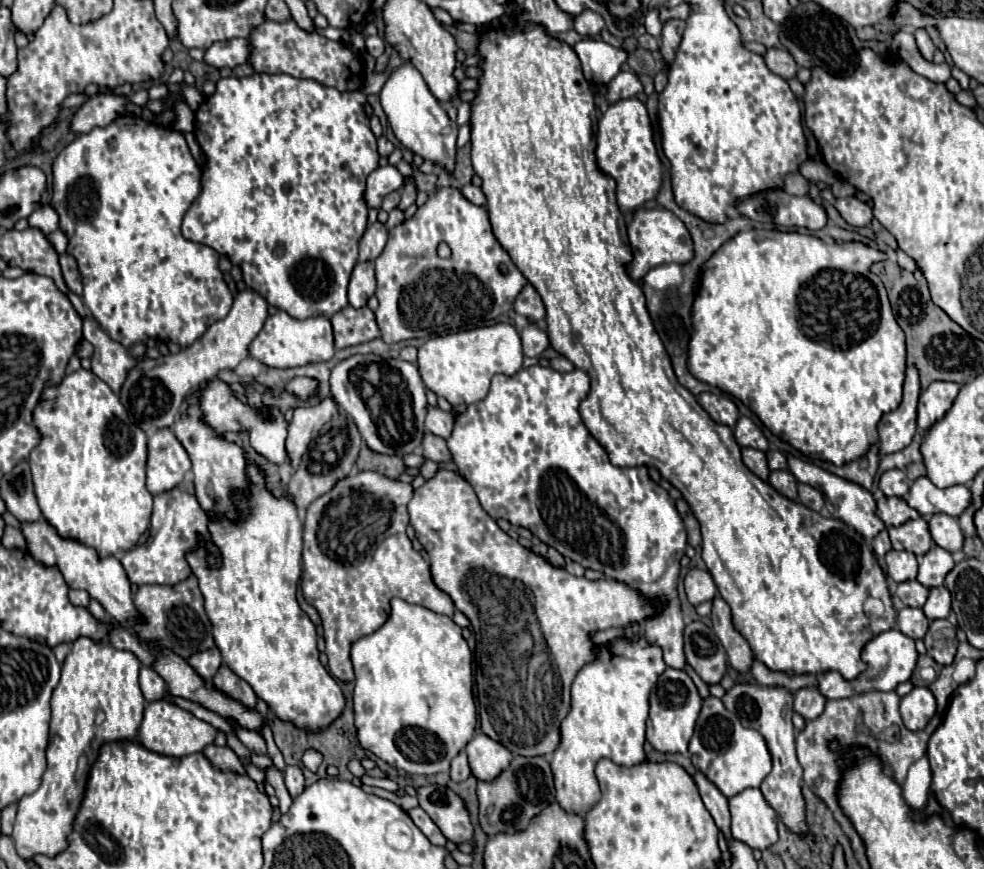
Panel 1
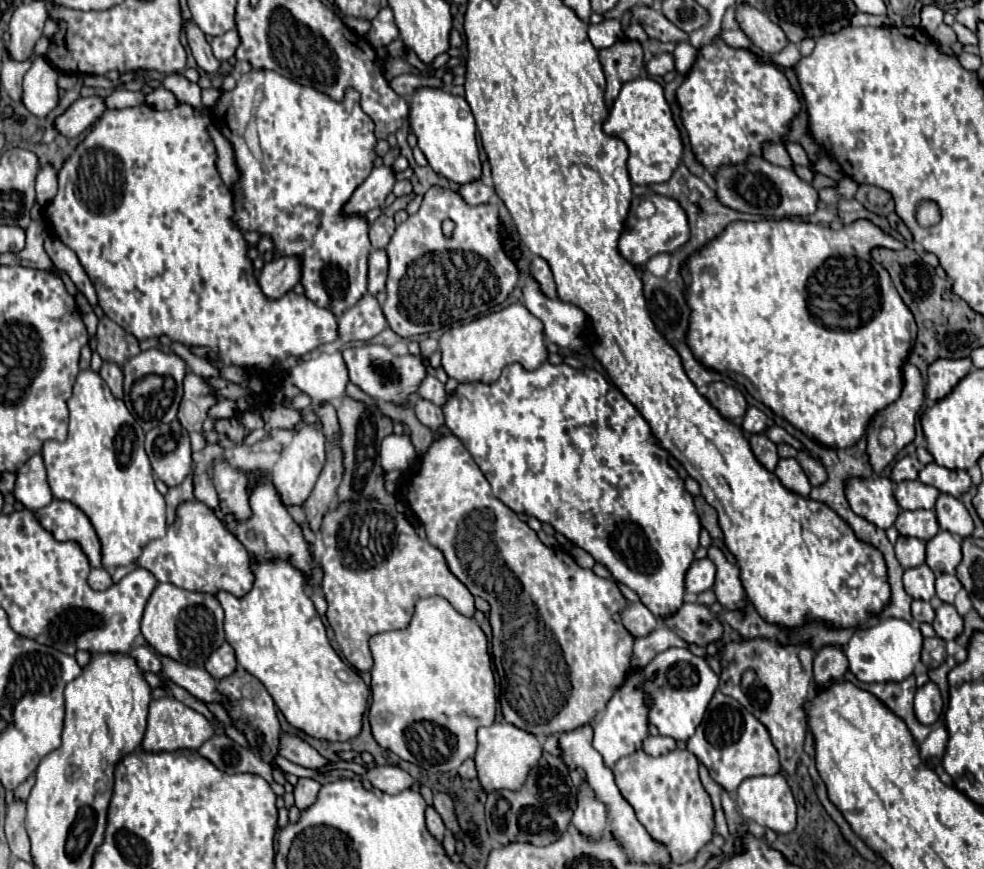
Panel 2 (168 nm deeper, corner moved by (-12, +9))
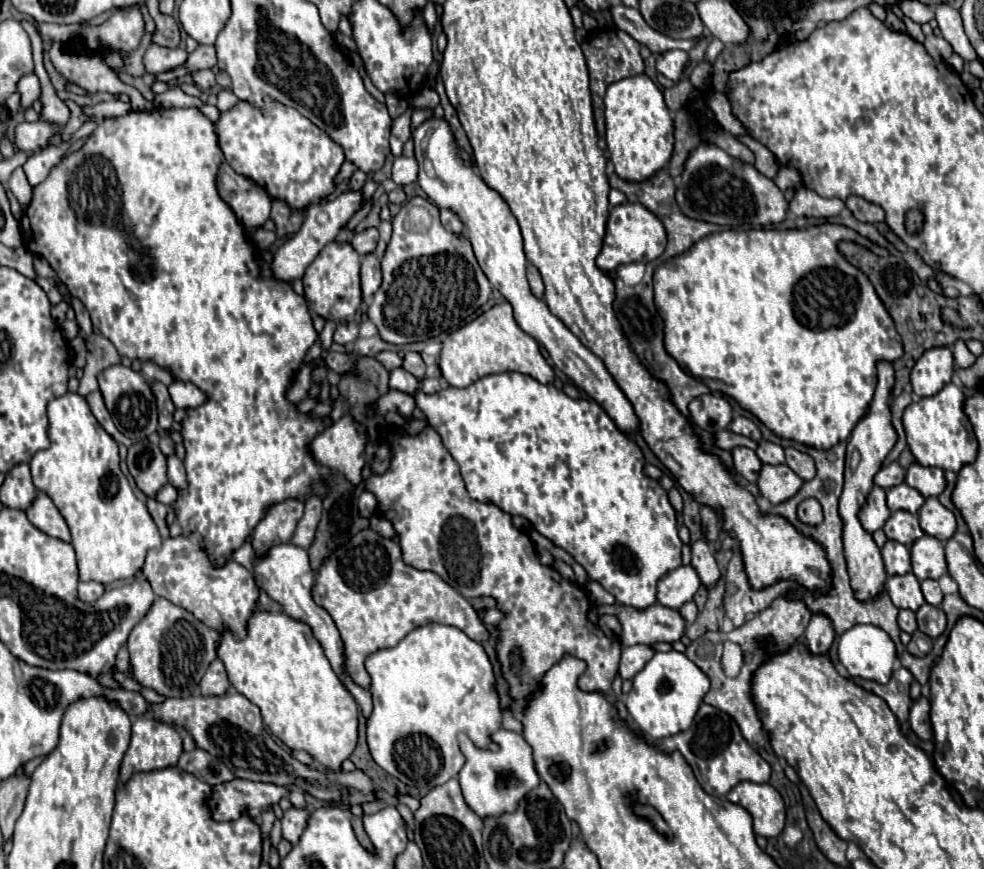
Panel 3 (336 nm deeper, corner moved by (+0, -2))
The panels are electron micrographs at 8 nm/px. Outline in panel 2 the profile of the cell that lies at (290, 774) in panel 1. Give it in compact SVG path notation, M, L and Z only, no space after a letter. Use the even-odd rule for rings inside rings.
M299 779L297 787L295 787L295 807L299 811L305 811L307 807L311 807L319 795L321 785L315 779Z

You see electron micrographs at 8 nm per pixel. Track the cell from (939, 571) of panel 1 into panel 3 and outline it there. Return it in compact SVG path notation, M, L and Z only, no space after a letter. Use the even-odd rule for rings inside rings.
M923 536L911 548L911 564L913 574L919 580L939 580L947 574L947 558L943 544L933 536Z

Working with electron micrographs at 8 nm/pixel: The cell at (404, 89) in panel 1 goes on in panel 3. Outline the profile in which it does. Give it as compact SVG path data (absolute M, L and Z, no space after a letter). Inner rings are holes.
M429 118L421 126L417 126L411 134L415 144L415 160L419 164L419 186L425 190L431 202L439 208L453 210L463 224L469 228L469 240L473 244L477 262L485 276L489 278L491 286L503 294L503 298L513 306L513 316L523 332L535 338L551 356L553 364L565 372L579 388L583 388L605 412L615 420L615 424L631 434L639 430L637 416L631 408L631 402L625 398L621 388L615 384L613 376L605 368L603 360L595 356L589 348L581 344L581 340L569 332L569 328L549 310L543 300L537 300L525 276L527 258L523 252L523 236L515 216L511 214L507 202L489 188L481 176L477 176L471 168L467 168L459 156L459 146L449 122L441 122L439 118ZM427 140L427 148L425 148Z

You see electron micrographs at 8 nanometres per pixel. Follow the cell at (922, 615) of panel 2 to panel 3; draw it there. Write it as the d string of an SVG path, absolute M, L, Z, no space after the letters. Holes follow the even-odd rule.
M899 610L899 618L897 618L897 624L903 632L907 634L913 634L917 630L917 620L915 620L915 612L909 612L909 610Z

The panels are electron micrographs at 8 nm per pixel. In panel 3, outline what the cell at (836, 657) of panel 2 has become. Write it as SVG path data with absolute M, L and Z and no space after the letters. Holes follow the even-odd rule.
M813 616L805 630L805 644L811 654L829 654L833 646L833 628L825 616Z

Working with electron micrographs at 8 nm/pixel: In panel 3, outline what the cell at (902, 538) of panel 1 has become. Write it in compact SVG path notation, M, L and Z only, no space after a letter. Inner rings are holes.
M893 512L891 518L885 522L885 536L889 540L895 540L895 542L901 542L903 546L911 548L915 540L919 540L925 532L921 530L919 526L919 518L915 514L909 514L909 512Z

